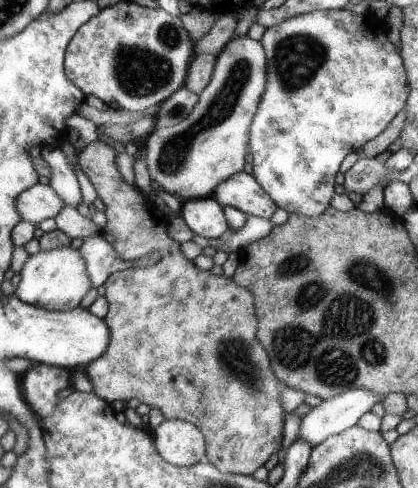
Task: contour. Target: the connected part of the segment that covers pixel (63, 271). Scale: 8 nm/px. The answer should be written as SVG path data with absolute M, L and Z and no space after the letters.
M73 244L59 247L52 251L42 250L29 256L23 270L22 280L16 293L26 303L46 308L50 311L71 312L79 308L84 297L95 287L91 281L88 262L81 249L75 249Z

